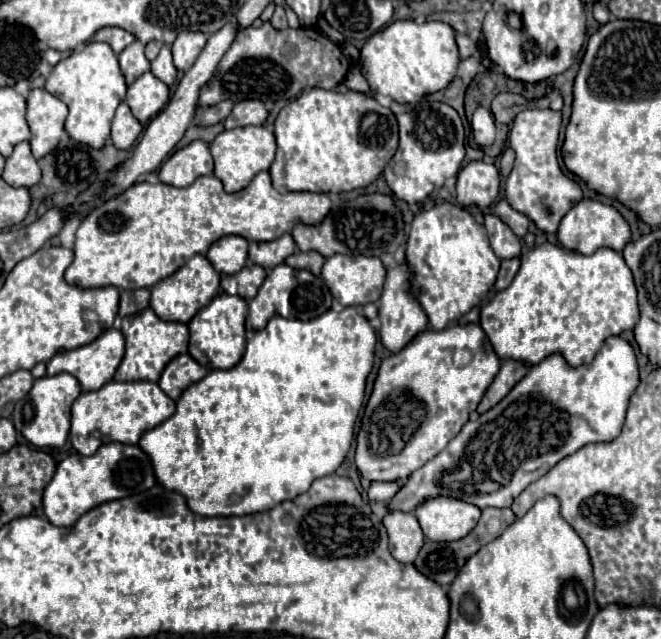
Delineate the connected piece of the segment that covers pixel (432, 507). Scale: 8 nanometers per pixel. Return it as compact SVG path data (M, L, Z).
M435 496L415 508L415 516L429 540L453 542L465 538L479 522L481 510L465 500Z

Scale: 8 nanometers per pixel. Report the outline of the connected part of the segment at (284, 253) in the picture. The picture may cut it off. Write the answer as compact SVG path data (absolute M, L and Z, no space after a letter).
M285 234L271 242L249 242L249 260L263 268L275 268L277 264L283 264L287 256L295 252L295 242L291 234Z

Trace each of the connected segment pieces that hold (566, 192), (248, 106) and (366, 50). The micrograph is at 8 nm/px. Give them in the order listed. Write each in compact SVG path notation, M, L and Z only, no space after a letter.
M523 110L515 116L509 132L509 146L515 150L515 166L505 182L505 198L517 212L525 214L535 226L547 234L555 234L561 218L583 198L581 184L563 174L557 160L557 144L561 130L561 112Z
M243 100L237 102L231 114L225 118L225 130L249 126L249 124L263 124L267 120L267 108L261 100Z
M395 20L365 42L365 46L361 48L361 66L363 66L363 76L367 78L373 92L391 96L395 102L401 102L401 104L417 102L427 94L447 88L449 82L455 78L455 72L459 66L459 50L455 44L455 30L445 22L417 24L413 20Z

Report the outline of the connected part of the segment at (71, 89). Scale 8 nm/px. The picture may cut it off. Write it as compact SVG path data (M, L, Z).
M89 42L71 56L61 60L47 78L45 90L63 100L69 106L69 116L65 120L65 130L69 136L91 148L103 148L109 140L109 128L115 108L125 98L125 78L121 74L118 56L105 42Z

